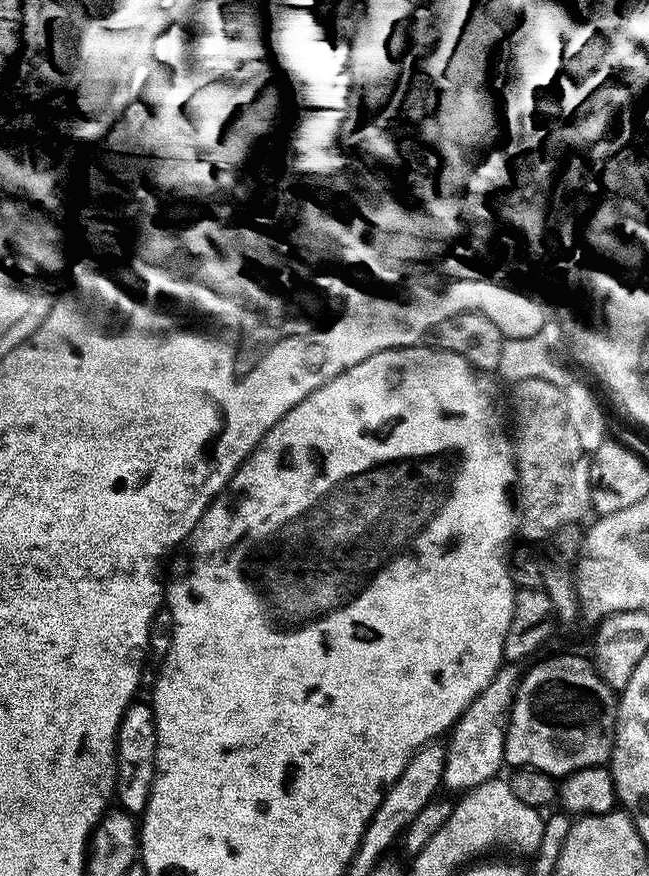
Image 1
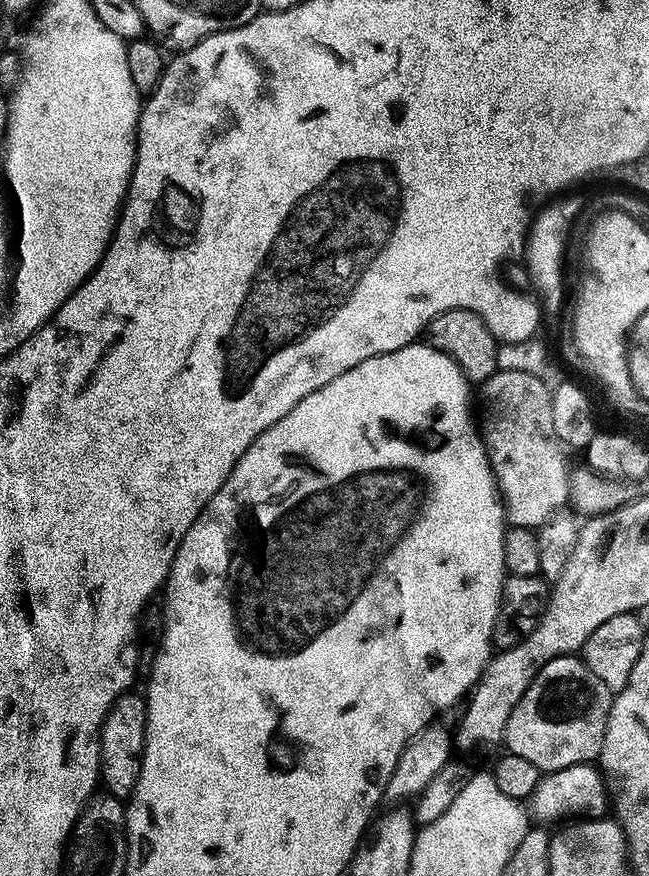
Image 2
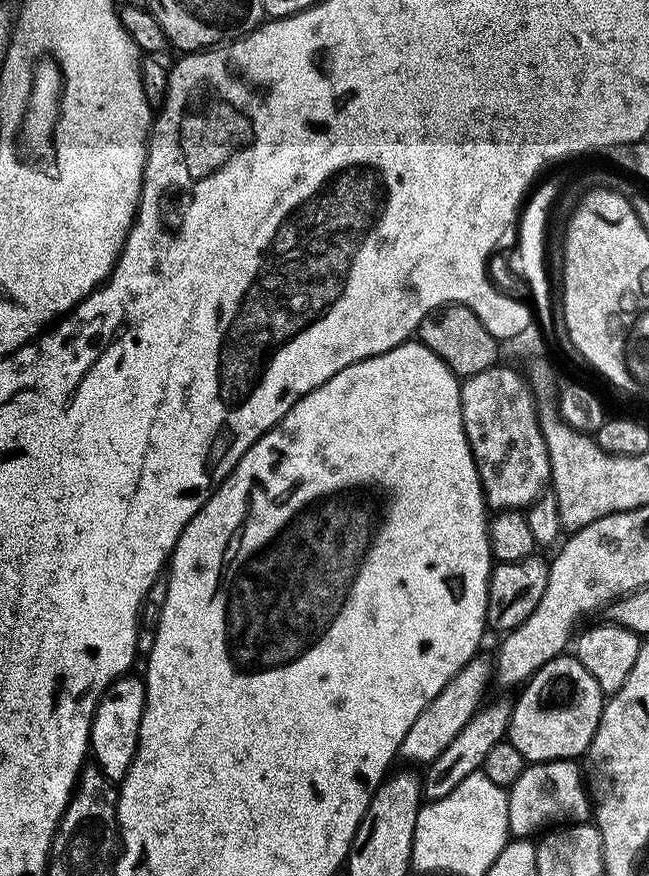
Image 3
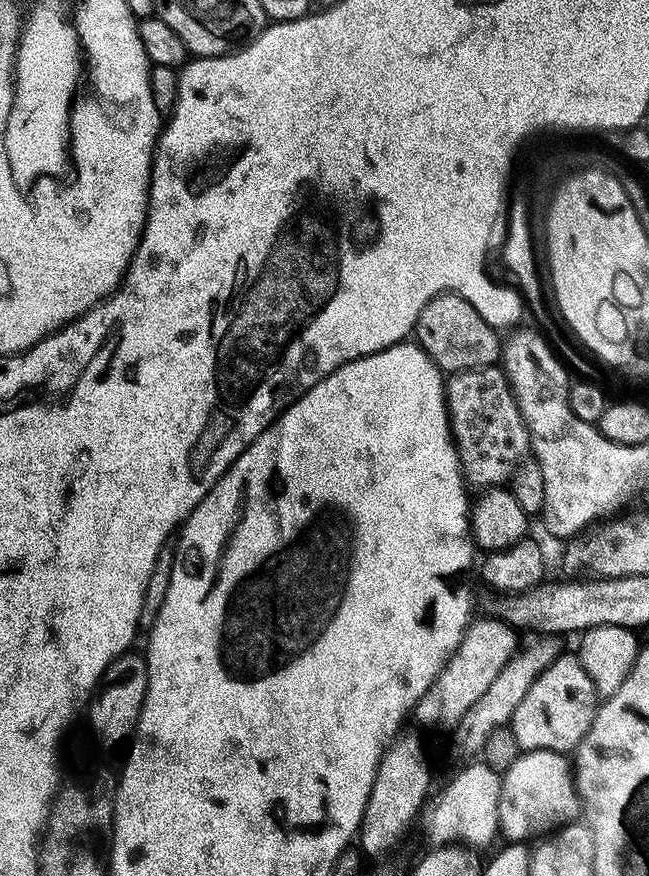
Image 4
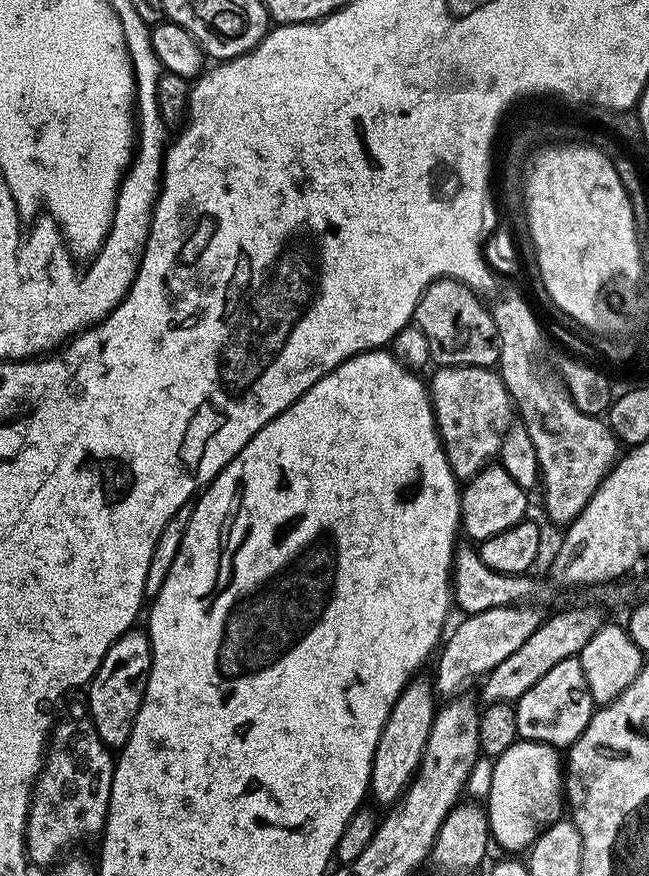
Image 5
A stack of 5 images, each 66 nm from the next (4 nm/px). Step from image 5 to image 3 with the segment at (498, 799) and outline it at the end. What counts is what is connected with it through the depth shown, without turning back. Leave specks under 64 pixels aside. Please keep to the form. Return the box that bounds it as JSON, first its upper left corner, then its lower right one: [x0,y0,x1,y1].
[508,760,594,838]

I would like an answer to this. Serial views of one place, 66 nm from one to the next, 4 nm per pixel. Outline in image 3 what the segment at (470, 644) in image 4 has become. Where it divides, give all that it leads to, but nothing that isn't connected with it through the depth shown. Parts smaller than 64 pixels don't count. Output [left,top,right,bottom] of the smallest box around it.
[398,658,493,766]

